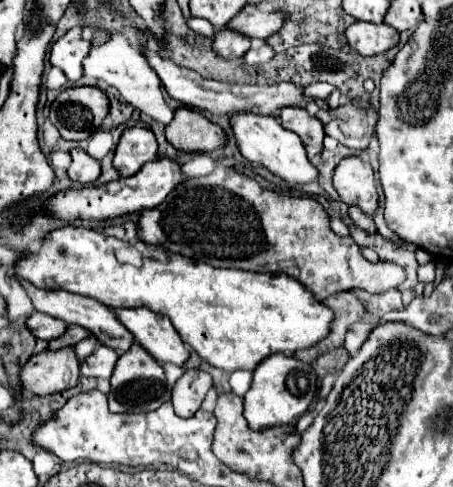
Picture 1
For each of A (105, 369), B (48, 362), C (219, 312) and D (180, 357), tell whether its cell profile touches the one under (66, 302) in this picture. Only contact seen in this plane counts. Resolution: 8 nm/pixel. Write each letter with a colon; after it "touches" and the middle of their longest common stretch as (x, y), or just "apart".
A: touches (105, 345)
B: apart
C: touches (70, 292)
D: touches (124, 325)

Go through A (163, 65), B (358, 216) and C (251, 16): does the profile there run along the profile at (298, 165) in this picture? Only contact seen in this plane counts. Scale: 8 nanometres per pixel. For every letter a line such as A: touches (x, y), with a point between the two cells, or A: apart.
A: touches (251, 113)
B: apart
C: apart

